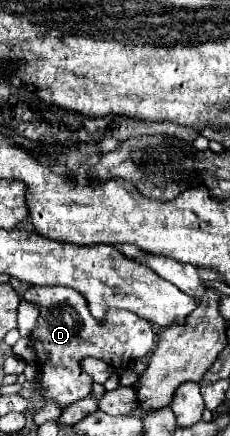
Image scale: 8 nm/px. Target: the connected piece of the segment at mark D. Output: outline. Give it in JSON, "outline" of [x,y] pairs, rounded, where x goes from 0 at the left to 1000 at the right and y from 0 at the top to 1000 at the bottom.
{"outline":[[[126,656],[109,665],[109,683],[178,702],[178,725],[143,757],[143,780],[152,789],[170,789],[152,794],[170,862],[135,904],[152,945],[204,913],[239,917],[257,936],[283,936],[396,904],[400,867],[343,844],[343,830],[370,817],[439,821],[500,849],[526,849],[570,830],[622,821],[674,784],[657,743],[613,734],[604,725],[578,725],[578,716],[474,716],[474,725],[457,725],[457,734],[422,743],[422,734],[404,734],[387,716],[378,693],[317,661]]]}

